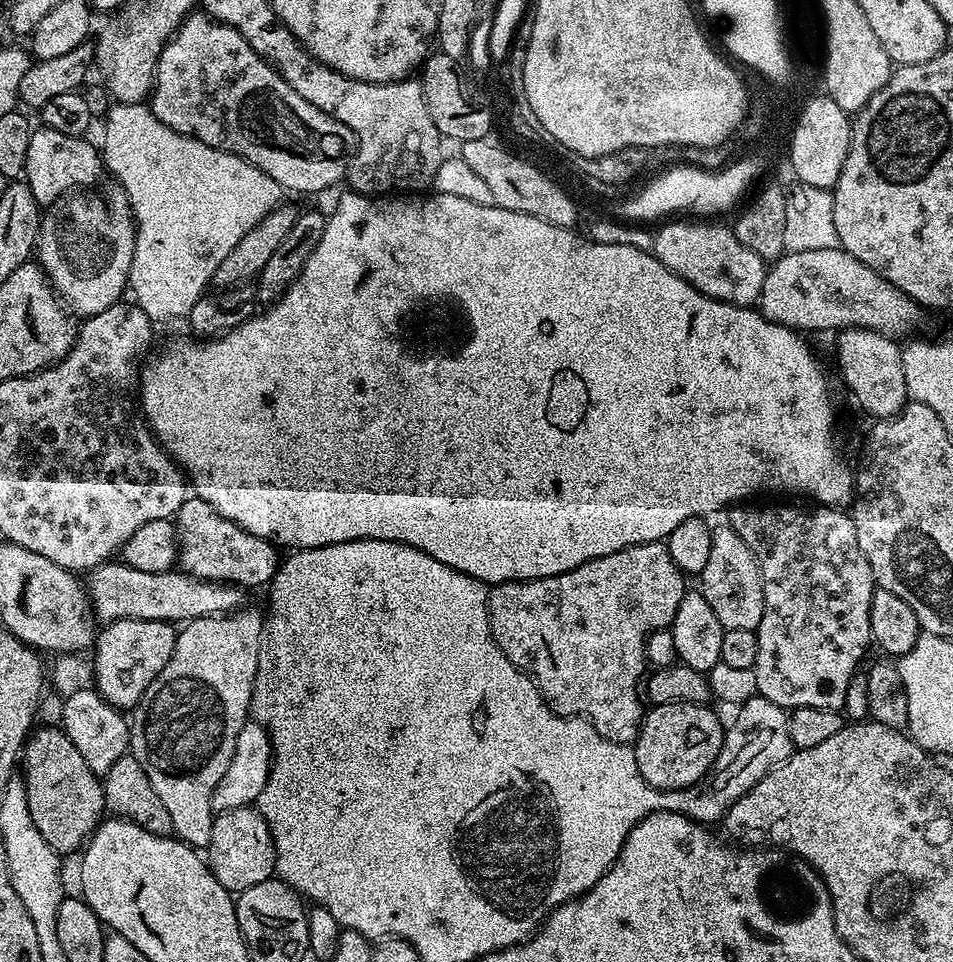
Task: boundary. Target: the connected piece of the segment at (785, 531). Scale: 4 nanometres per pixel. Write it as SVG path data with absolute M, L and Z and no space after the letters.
M744 502L739 506L733 507L731 511L727 513L726 523L738 535L742 538L742 542L746 542L746 546L750 546L750 550L754 554L754 558L758 562L758 570L760 571L760 577L762 578L762 586L764 587L764 609L762 610L762 622L756 627L755 634L758 638L758 658L756 659L755 674L757 676L757 693L765 696L770 702L774 702L779 708L785 710L791 710L793 708L801 708L802 706L814 706L815 708L835 708L837 710L843 709L844 703L846 702L846 686L850 686L850 678L854 678L858 675L858 669L860 663L865 663L864 655L868 652L868 644L873 643L872 631L870 630L870 602L872 601L872 595L875 594L876 579L874 574L870 570L870 562L866 562L866 554L862 554L862 546L858 546L858 530L854 530L854 522L852 521L851 515L847 511L841 510L836 506L811 506L812 508L795 508L792 504L752 504L756 502Z

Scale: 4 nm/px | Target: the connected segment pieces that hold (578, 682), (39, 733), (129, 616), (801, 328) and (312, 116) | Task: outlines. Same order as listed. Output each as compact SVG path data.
M657 542L623 548L609 556L594 558L574 570L566 570L557 576L547 576L544 580L511 580L505 584L497 584L489 587L488 590L488 624L492 627L492 640L502 650L502 654L506 654L510 662L514 662L516 668L520 668L534 681L540 696L556 715L578 716L590 726L594 726L594 730L598 730L602 738L631 745L640 733L640 721L643 720L646 711L641 692L642 681L646 676L646 671L644 672L646 641L651 632L665 631L671 625L674 614L678 614L678 602L682 602L686 591L684 583L686 583L686 577L678 570L678 566L674 566L674 558L670 558L667 543Z
M40 726L29 735L22 749L22 772L23 768L26 803L38 834L57 854L79 853L106 816L101 777L86 766L74 742L56 726Z
M109 562L91 569L86 576L86 591L91 603L91 614L100 622L114 620L187 622L203 616L222 616L235 612L245 603L243 602L245 593L235 584L212 584L209 580L198 580L191 574L179 570L170 572L134 570L134 566L123 562Z
M837 246L826 250L785 251L778 260L771 261L765 274L758 301L758 311L767 320L778 322L787 328L795 328L801 334L808 332L828 332L831 328L865 328L883 336L907 337L920 324L921 305L917 304L902 290L898 290L886 278L882 278L870 266L858 262L849 252Z
M196 10L184 17L180 27L165 42L157 59L155 84L150 95L152 112L170 130L193 136L206 146L242 156L258 170L270 174L281 189L292 192L320 192L343 181L348 174L348 162L357 151L356 136L342 122L318 110L302 94L290 90L265 60L257 54L230 26L220 24L203 11Z

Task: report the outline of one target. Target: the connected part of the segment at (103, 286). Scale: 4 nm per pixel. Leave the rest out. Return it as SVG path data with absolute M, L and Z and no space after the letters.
M111 186L105 192L96 192L97 190L80 190L75 194L67 194L60 197L60 199L53 201L52 204L47 205L43 209L40 218L40 229L38 230L38 238L36 239L36 250L34 253L35 259L42 267L44 275L47 276L49 284L55 289L56 295L73 313L74 311L80 315L80 318L87 318L89 316L97 316L102 314L102 310L106 310L110 306L121 303L123 294L125 295L128 288L128 275L130 274L130 266L134 258L134 242L136 241L136 222L132 215L132 207L126 198L123 188L119 186Z

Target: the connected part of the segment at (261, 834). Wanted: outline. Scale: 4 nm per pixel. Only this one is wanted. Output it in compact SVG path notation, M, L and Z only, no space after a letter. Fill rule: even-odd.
M249 806L238 810L226 810L213 819L210 842L206 849L208 869L222 882L227 892L239 894L276 876L276 851L270 834L270 826Z

